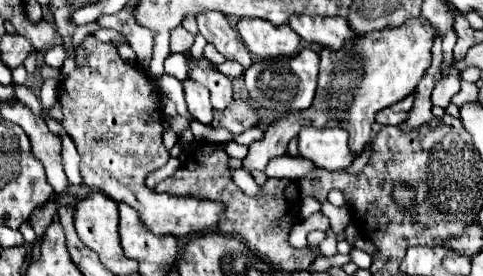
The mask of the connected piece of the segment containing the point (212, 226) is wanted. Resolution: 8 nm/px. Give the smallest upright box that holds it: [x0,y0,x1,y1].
[58,36,226,236]

